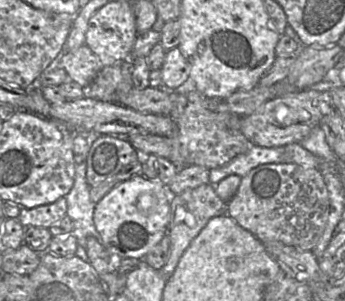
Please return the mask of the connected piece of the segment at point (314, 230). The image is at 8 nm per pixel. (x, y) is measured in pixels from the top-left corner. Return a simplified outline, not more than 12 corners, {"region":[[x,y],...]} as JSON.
{"region":[[268,163],[227,215],[262,243],[314,249],[329,193],[321,171]]}

